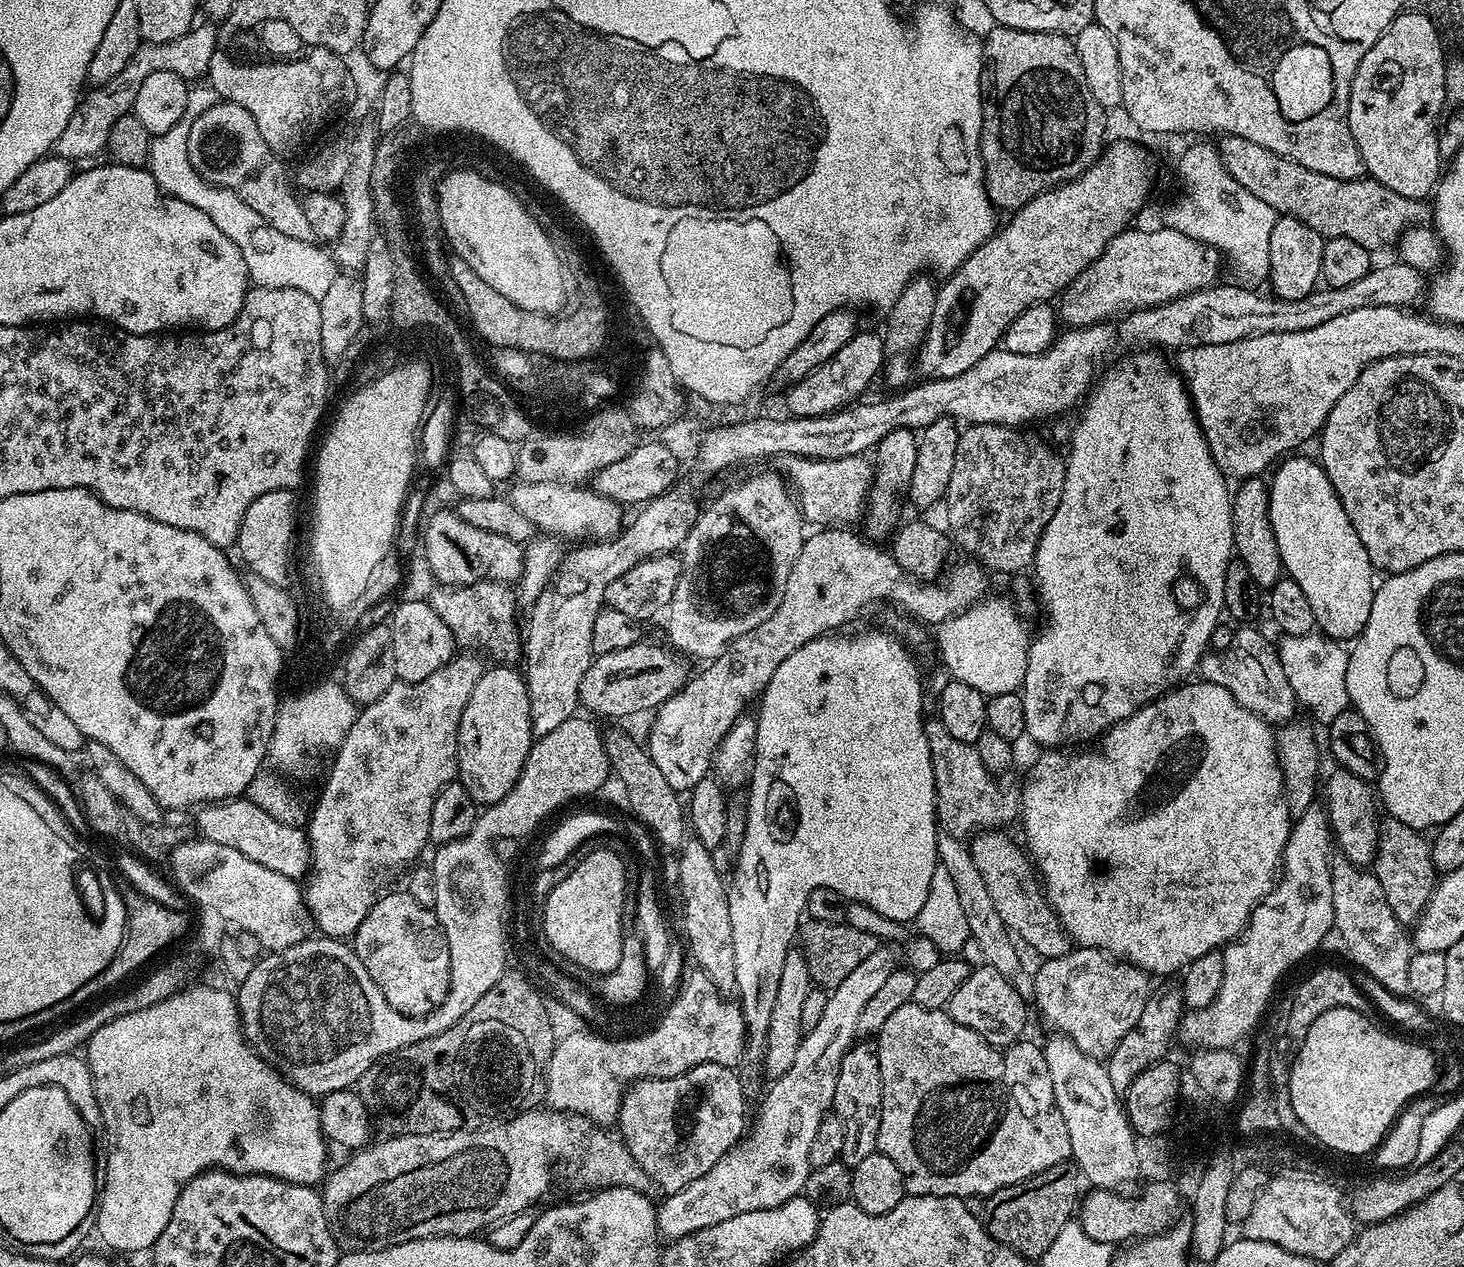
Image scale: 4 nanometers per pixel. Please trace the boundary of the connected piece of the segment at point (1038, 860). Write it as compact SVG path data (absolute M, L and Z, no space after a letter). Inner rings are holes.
M1185 682L1173 688L1171 692L1164 693L1157 700L1150 701L1149 704L1142 706L1134 714L1130 714L1128 720L1118 722L1113 728L1108 729L1103 736L1099 737L1095 746L1092 746L1097 746L1097 748L1089 747L1087 750L1077 751L1080 753L1072 757L1068 757L1067 751L1064 750L1041 751L1041 756L1037 758L1036 765L1033 766L1032 773L1029 774L1028 781L1024 784L1024 796L1022 792L1018 800L1020 816L1022 821L1024 820L1024 836L1028 839L1028 844L1026 843L1027 851L1030 853L1042 877L1048 901L1052 904L1052 909L1058 914L1058 918L1062 922L1064 929L1068 931L1068 935L1072 937L1079 947L1101 949L1119 959L1128 961L1135 968L1141 968L1142 971L1151 974L1153 977L1168 976L1171 972L1176 971L1176 973L1179 973L1187 968L1190 962L1194 962L1194 958L1202 958L1202 954L1223 949L1244 931L1244 925L1247 924L1250 914L1256 909L1256 905L1264 899L1264 895L1272 889L1272 885L1278 879L1278 869L1281 867L1284 858L1284 847L1288 841L1288 835L1292 833L1292 825L1294 823L1293 817L1288 814L1288 804L1284 800L1284 783L1282 782L1280 763L1276 757L1276 738L1273 725L1269 724L1267 720L1263 720L1258 714L1254 714L1242 707L1234 698L1234 694L1230 694L1230 690L1211 682L1205 682L1205 684L1192 683Z

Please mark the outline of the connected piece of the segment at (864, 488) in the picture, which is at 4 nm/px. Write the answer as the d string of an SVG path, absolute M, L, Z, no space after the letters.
M867 455L847 456L833 460L812 460L810 457L798 457L788 464L787 483L794 489L795 499L800 506L800 515L812 526L852 526L863 517L868 503L868 492L872 489L873 465Z

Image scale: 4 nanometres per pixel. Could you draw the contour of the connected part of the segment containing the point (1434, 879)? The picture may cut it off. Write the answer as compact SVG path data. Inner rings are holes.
M1391 818L1379 821L1378 846L1374 861L1374 874L1386 893L1386 902L1390 902L1390 910L1394 910L1394 918L1405 926L1415 925L1424 915L1424 908L1432 898L1432 892L1438 883L1438 873L1432 861L1432 846L1423 840L1417 829L1406 826L1406 822L1398 822Z

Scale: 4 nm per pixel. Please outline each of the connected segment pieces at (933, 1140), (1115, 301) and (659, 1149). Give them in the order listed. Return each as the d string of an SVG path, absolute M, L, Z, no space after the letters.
M917 1004L898 1006L895 1014L890 1014L881 1026L875 1037L876 1057L880 1063L882 1074L882 1118L878 1122L878 1142L876 1151L881 1152L904 1175L904 1190L910 1196L980 1196L987 1198L1011 1184L1022 1182L1034 1174L1042 1174L1042 1170L1050 1170L1050 1166L1058 1166L1072 1154L1070 1146L1070 1133L1066 1130L1066 1122L1056 1104L1052 1075L1046 1066L1044 1049L1039 1043L1031 1044L1028 1038L1009 1044L1006 1048L995 1048L987 1044L974 1030L954 1022L947 1011L938 1008L923 1008Z
M1167 226L1149 232L1136 227L1118 233L1098 259L1064 289L1058 316L1068 328L1103 324L1139 308L1156 308L1217 283L1222 256L1216 249Z
M699 1064L680 1076L661 1080L637 1079L625 1092L620 1103L618 1121L619 1139L634 1154L634 1162L649 1176L651 1183L661 1188L661 1193L677 1192L694 1178L702 1178L710 1166L722 1159L745 1135L744 1128L744 1088L737 1073L721 1064Z

